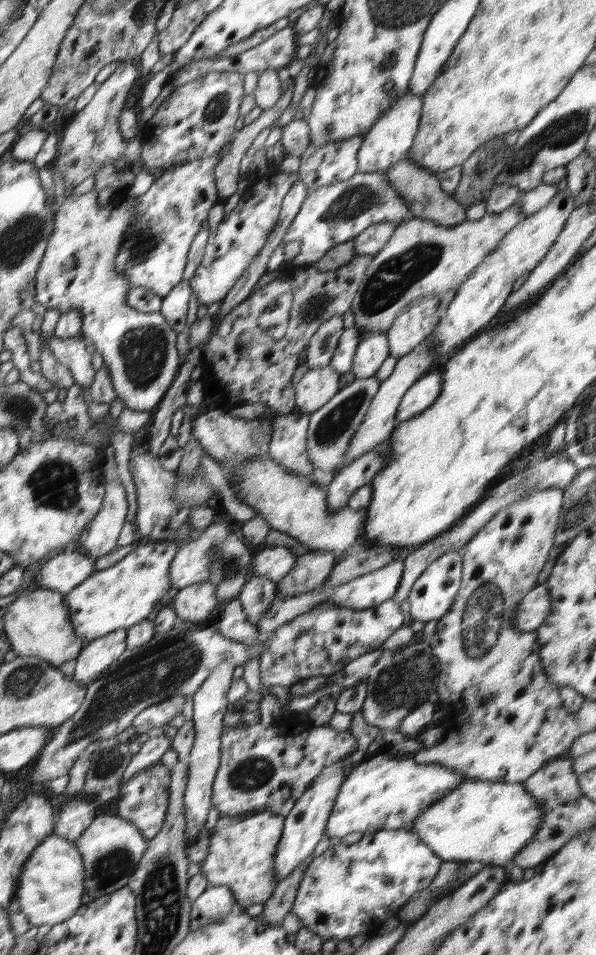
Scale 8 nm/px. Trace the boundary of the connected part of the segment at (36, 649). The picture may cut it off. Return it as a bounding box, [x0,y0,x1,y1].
[4,587,87,667]

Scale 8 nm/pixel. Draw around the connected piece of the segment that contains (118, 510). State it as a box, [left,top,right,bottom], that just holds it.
[83,479,128,558]

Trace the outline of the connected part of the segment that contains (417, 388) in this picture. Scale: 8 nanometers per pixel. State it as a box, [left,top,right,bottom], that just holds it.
[398,369,442,423]

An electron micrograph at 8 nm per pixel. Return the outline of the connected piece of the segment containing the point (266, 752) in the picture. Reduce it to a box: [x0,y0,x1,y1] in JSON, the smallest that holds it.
[213,724,356,817]

